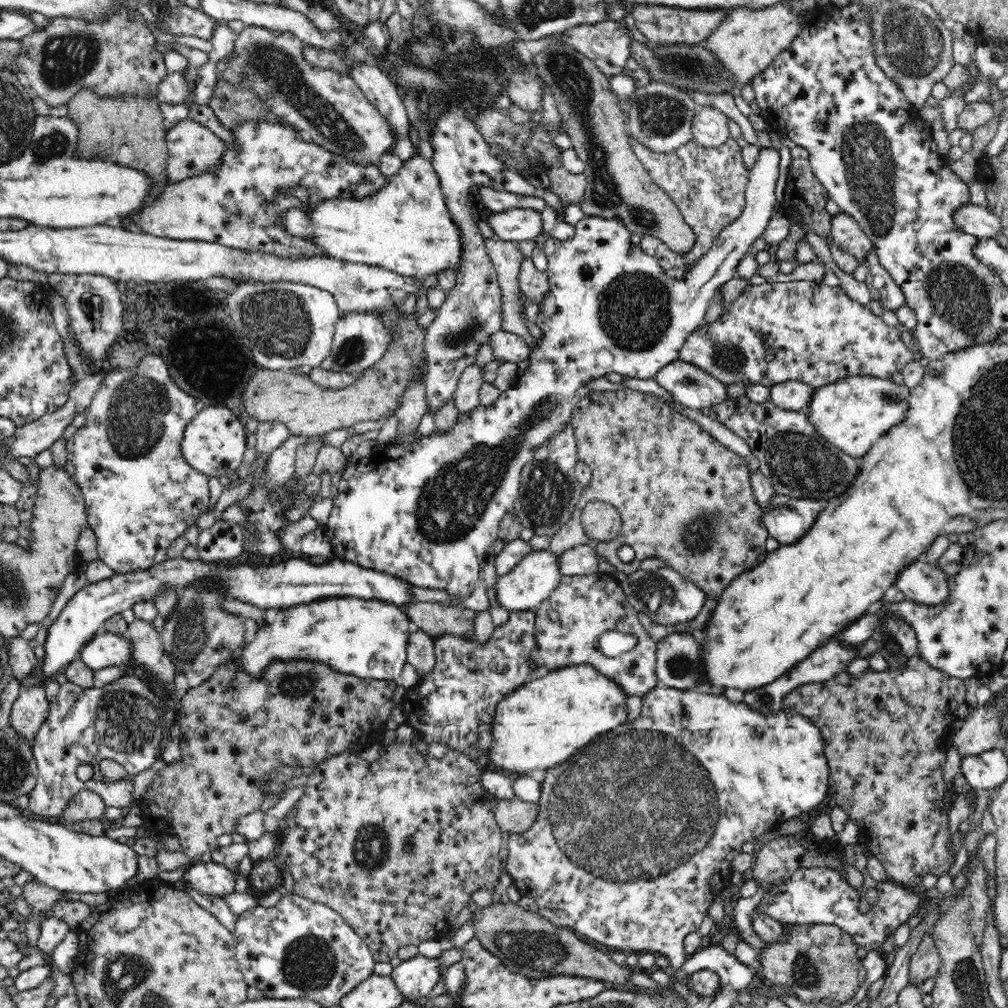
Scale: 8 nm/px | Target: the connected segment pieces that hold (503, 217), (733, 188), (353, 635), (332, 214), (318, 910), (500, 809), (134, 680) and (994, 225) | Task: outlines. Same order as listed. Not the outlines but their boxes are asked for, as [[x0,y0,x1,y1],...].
[[485,208,542,241],[629,138,749,274],[236,597,409,681],[280,121,460,281],[233,893,375,1007],[491,798,539,833],[28,670,172,818],[952,202,1000,238]]

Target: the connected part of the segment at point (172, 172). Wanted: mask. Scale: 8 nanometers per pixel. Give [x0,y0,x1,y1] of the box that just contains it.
[167,119,227,183]

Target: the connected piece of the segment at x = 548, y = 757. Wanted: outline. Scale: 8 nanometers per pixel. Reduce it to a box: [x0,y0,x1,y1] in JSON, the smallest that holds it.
[487,664,628,772]

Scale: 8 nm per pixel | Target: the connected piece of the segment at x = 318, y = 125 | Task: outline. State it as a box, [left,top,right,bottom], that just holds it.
[221,26,396,168]

